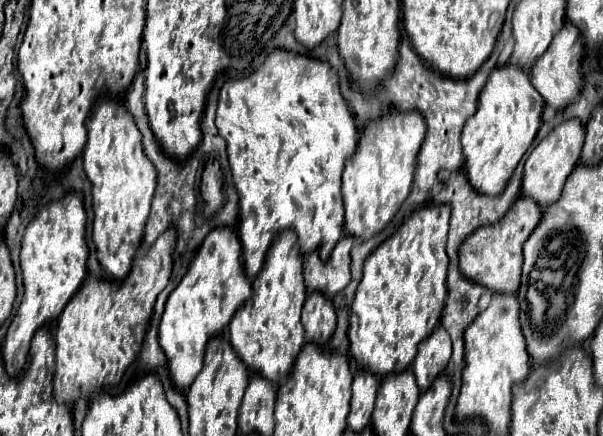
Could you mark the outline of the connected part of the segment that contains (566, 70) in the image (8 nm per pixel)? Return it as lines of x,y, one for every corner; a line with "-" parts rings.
566,21
564,31
560,31
560,35
556,35
556,43
552,43
552,47
548,49
548,55
544,55
544,59
540,59
540,63
536,63
536,67
532,67
532,73
530,73
532,85
542,95
542,99
548,107
562,111
578,99
582,85
584,85
582,69
580,69
582,51
584,51
584,43
582,43
582,35
580,35
578,27
572,27
572,23

